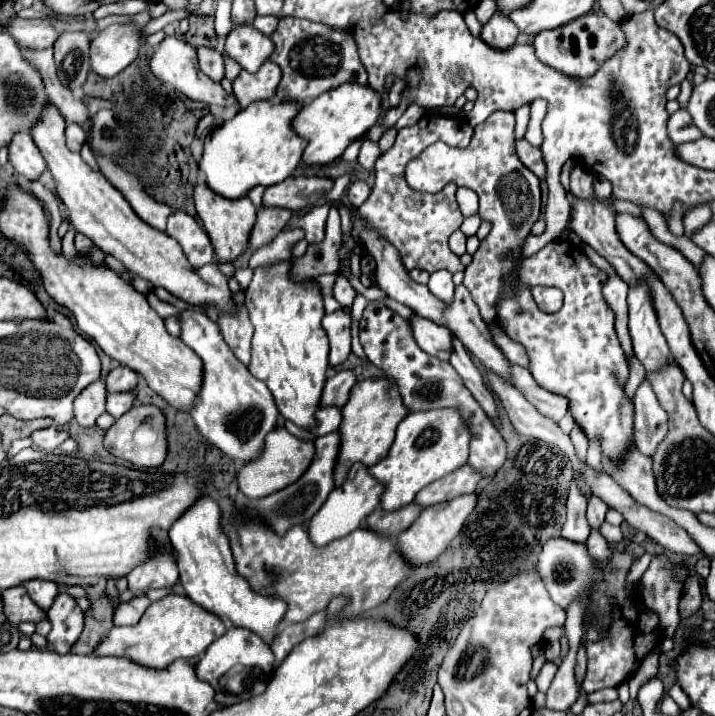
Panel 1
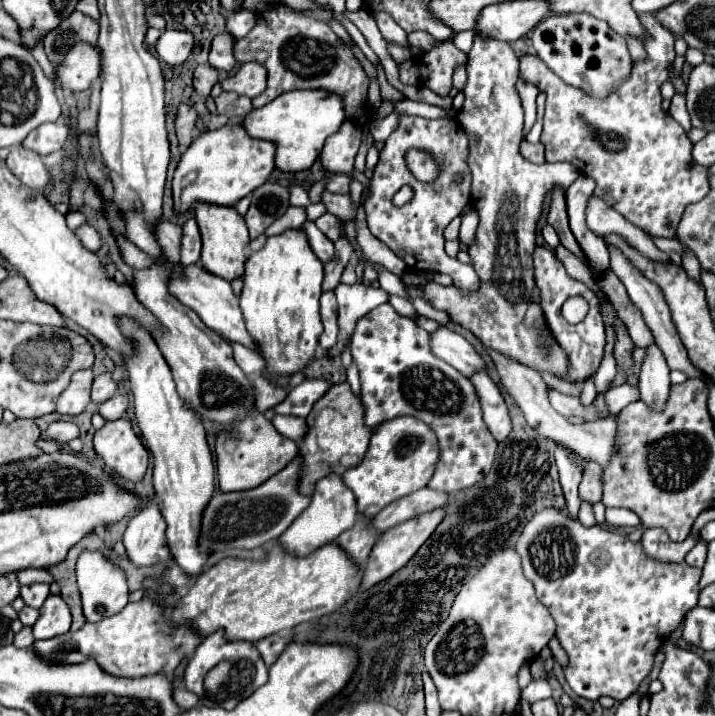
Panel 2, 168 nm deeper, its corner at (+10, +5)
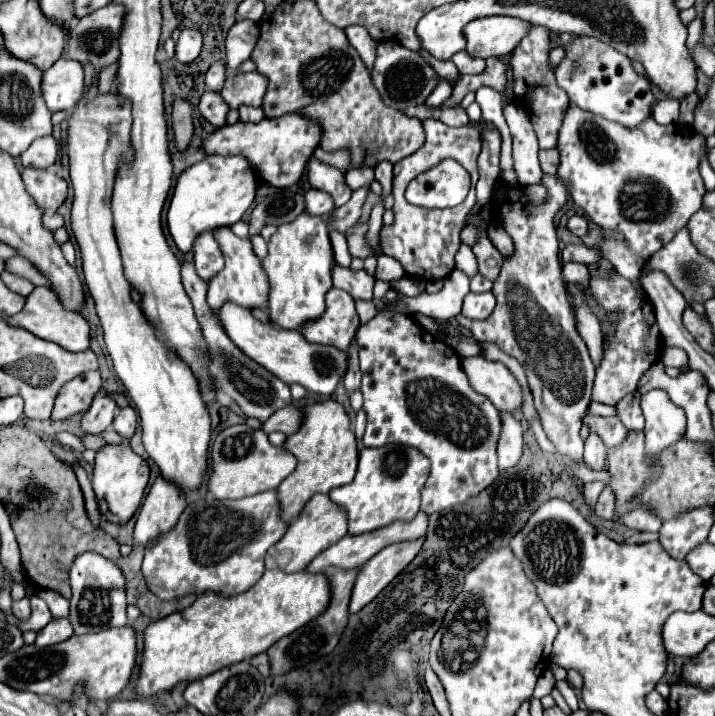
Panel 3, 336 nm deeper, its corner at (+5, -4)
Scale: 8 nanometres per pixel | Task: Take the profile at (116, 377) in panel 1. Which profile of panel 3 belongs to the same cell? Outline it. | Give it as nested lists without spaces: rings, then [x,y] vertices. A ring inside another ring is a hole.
[[[109,396],[95,398],[91,408],[81,418],[83,434],[103,434],[113,424],[115,408],[117,408],[117,404],[113,398],[109,398]]]

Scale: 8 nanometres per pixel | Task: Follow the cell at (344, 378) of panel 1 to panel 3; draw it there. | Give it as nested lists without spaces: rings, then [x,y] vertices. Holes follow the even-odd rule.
[[[285,406],[277,410],[267,422],[261,424],[261,430],[271,434],[271,432],[283,432],[283,434],[293,434],[297,432],[299,424],[303,420],[303,412],[297,406]]]

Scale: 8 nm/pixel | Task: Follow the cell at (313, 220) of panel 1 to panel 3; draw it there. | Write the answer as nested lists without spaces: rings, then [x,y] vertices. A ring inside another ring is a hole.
[[[337,264],[333,268],[333,286],[349,292],[355,300],[373,300],[373,284],[375,284],[375,278],[365,270],[353,272]]]

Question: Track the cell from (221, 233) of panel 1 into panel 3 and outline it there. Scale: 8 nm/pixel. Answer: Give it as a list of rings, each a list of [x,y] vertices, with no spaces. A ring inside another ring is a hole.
[[[221,228],[213,232],[215,240],[219,242],[223,256],[225,256],[225,268],[209,280],[209,292],[207,292],[207,302],[213,310],[219,310],[225,302],[235,302],[237,306],[243,306],[247,310],[261,308],[265,310],[267,296],[269,296],[269,280],[265,276],[265,270],[261,266],[261,260],[255,256],[251,242],[247,238],[239,238],[231,232],[231,228]]]

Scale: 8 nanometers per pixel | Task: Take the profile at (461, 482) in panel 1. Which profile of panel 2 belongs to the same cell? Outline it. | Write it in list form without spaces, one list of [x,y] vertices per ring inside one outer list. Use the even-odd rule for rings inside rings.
[[[422,487],[420,491],[406,495],[402,499],[396,499],[388,507],[384,507],[372,521],[372,525],[380,531],[386,531],[406,519],[412,519],[424,511],[432,511],[438,507],[444,507],[448,503],[448,493],[432,491],[430,487]]]

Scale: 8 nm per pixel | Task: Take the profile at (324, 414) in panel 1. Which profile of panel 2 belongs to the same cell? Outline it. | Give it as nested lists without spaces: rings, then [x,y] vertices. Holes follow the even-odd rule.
[[[276,415],[272,423],[278,433],[286,435],[288,439],[294,439],[296,443],[300,443],[300,439],[304,439],[304,431],[308,431],[308,425],[304,423],[304,419],[296,415]]]

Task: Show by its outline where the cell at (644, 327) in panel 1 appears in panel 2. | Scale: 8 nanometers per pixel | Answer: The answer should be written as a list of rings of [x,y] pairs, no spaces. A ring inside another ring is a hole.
[[[656,343],[648,345],[646,357],[640,365],[640,399],[654,409],[662,409],[670,389],[670,369]]]

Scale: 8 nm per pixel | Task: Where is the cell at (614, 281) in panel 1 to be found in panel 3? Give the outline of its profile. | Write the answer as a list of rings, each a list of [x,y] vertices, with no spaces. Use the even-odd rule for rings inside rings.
[[[581,214],[571,216],[569,222],[567,222],[567,230],[573,232],[575,236],[583,236],[587,232],[587,220],[585,220],[585,216],[581,216]]]

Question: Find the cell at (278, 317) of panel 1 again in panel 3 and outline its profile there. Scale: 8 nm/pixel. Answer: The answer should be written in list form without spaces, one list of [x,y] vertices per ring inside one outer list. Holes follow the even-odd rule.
[[[303,212],[297,220],[283,224],[269,240],[269,254],[263,258],[263,270],[269,276],[269,316],[279,328],[301,328],[303,322],[317,318],[325,310],[325,294],[331,284],[335,264],[327,222],[321,216]]]

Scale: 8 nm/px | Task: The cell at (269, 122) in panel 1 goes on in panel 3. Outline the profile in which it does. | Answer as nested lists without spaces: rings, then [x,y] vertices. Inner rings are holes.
[[[207,156],[187,168],[175,184],[173,200],[167,212],[167,228],[179,252],[187,254],[201,232],[233,226],[253,204],[257,190],[255,170],[243,156]]]

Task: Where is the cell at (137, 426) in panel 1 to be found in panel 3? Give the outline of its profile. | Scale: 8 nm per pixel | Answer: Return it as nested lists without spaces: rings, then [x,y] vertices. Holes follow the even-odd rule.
[[[107,444],[107,448],[101,448],[95,458],[95,470],[93,470],[93,492],[97,496],[99,512],[113,524],[127,524],[133,514],[137,512],[143,492],[149,482],[149,466],[147,462],[131,450],[129,444]]]

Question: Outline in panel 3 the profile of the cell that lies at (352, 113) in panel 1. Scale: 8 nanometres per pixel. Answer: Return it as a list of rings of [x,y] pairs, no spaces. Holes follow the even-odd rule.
[[[285,114],[281,118],[265,118],[257,124],[237,122],[233,126],[221,126],[201,142],[201,148],[205,154],[241,154],[255,168],[257,178],[263,184],[289,188],[301,180],[307,160],[319,146],[319,136],[321,130],[313,120],[305,120],[305,116],[299,114]]]

